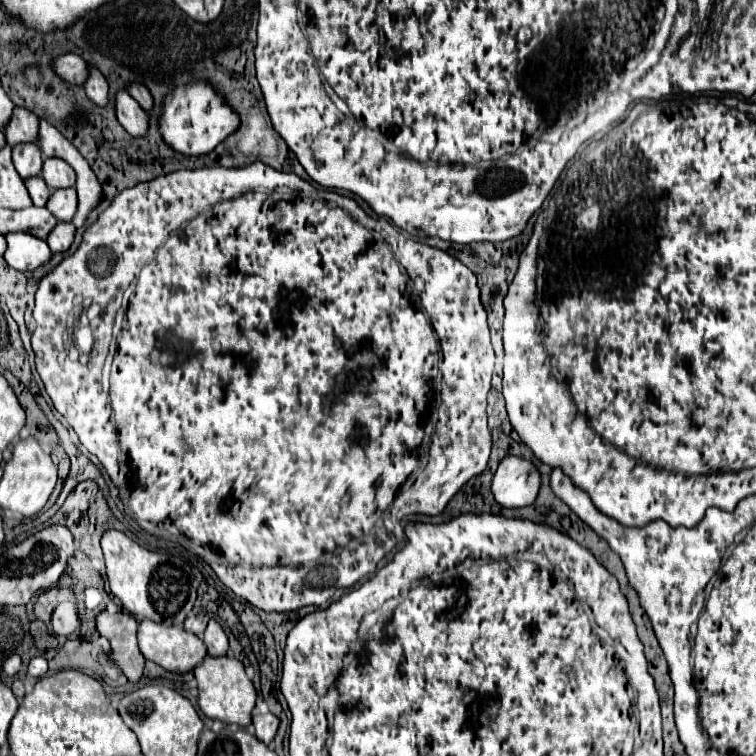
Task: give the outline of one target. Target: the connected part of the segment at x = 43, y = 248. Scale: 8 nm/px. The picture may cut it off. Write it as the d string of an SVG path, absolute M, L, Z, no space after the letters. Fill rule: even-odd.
M7 234L7 252L5 260L11 268L31 272L41 268L51 260L51 250L47 242L39 238L31 238L31 234Z

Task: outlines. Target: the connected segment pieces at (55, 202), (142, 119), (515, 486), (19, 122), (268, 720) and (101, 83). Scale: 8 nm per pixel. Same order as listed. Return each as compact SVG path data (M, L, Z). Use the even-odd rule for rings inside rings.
M75 188L67 190L55 190L51 194L51 202L47 202L47 208L59 222L71 222L77 212L77 192Z
M119 92L117 94L117 118L123 124L123 128L131 134L131 136L145 136L149 130L149 116L147 112L143 112L143 108L129 96L129 92Z
M505 456L493 474L491 492L501 506L523 508L535 502L539 484L539 472L529 460L521 456Z
M15 108L13 118L7 124L5 136L7 136L7 144L11 148L17 146L17 144L37 142L37 138L39 138L39 118L25 108Z
M255 712L253 714L253 726L255 726L255 736L261 742L269 744L275 738L275 734L277 734L279 718L275 714L271 714L271 712L267 712L267 714L257 714Z
M91 66L89 80L85 82L85 92L97 106L107 106L107 102L109 102L109 84L107 84L105 76L99 74L99 70L95 66Z

